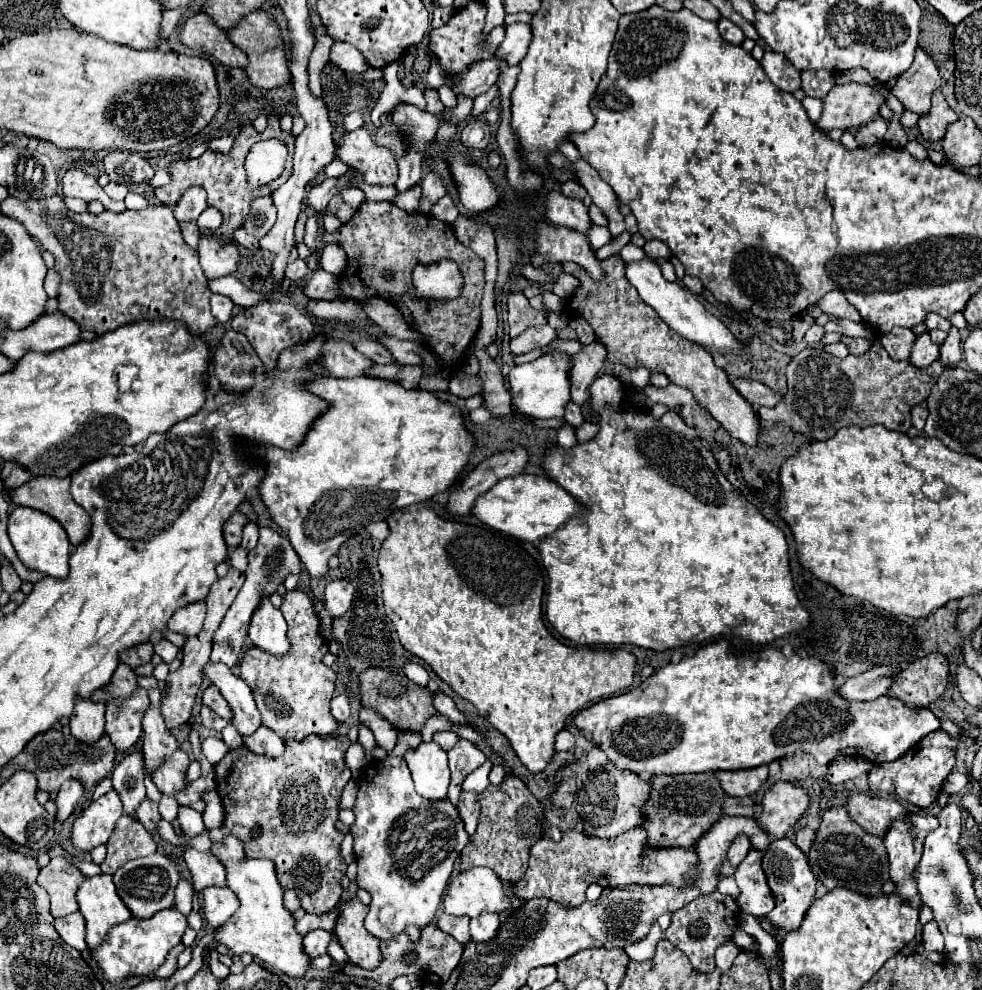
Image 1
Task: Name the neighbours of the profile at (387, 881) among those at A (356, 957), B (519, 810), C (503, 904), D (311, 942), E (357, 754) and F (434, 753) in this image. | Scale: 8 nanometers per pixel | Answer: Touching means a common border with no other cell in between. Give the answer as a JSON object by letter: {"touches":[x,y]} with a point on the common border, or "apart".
{"A":{"touches":[366,929]},"B":{"touches":[463,846]},"C":{"touches":[445,888]},"D":"apart","E":{"touches":[361,771]},"F":{"touches":[414,785]}}

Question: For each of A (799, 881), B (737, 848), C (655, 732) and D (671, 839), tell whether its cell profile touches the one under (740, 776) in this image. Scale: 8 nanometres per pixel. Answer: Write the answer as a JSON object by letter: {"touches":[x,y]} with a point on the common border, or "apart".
{"A":"apart","B":"apart","C":{"touches":[741,769]},"D":{"touches":[719,784]}}

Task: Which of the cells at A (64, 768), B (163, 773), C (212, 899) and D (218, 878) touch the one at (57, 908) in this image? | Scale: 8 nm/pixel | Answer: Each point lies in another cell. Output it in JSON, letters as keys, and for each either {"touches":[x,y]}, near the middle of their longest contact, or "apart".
{"A":"apart","B":"apart","C":"apart","D":"apart"}

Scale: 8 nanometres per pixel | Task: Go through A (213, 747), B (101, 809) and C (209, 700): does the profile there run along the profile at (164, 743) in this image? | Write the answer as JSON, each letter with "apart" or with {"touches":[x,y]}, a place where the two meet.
{"A":"apart","B":"apart","C":"apart"}

